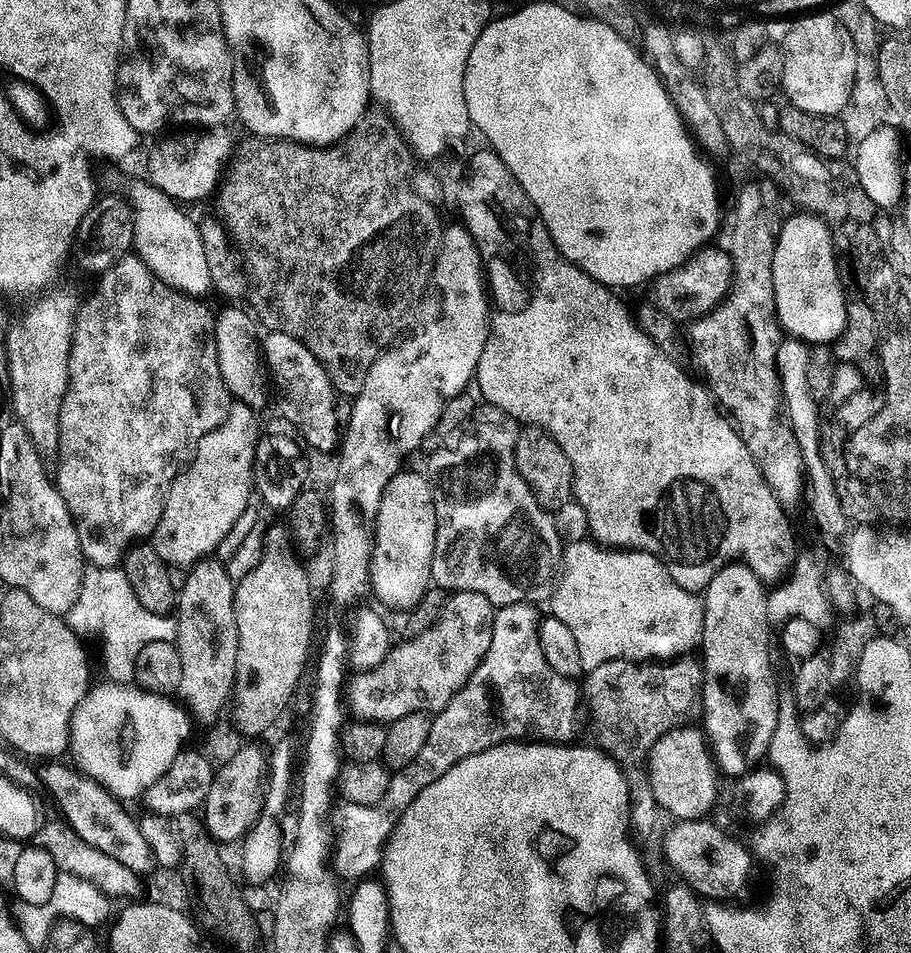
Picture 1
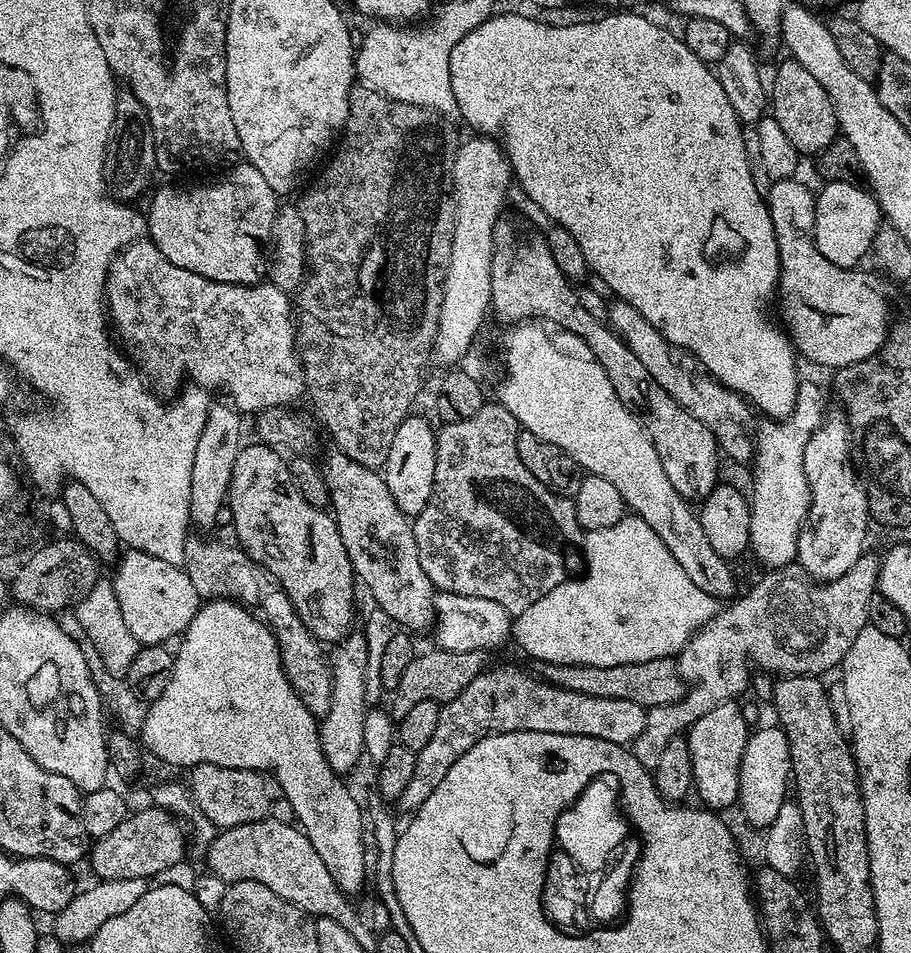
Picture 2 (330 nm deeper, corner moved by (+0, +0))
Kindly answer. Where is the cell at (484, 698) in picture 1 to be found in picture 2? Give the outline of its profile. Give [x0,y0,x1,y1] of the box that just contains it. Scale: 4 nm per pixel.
[399,666,648,808]

